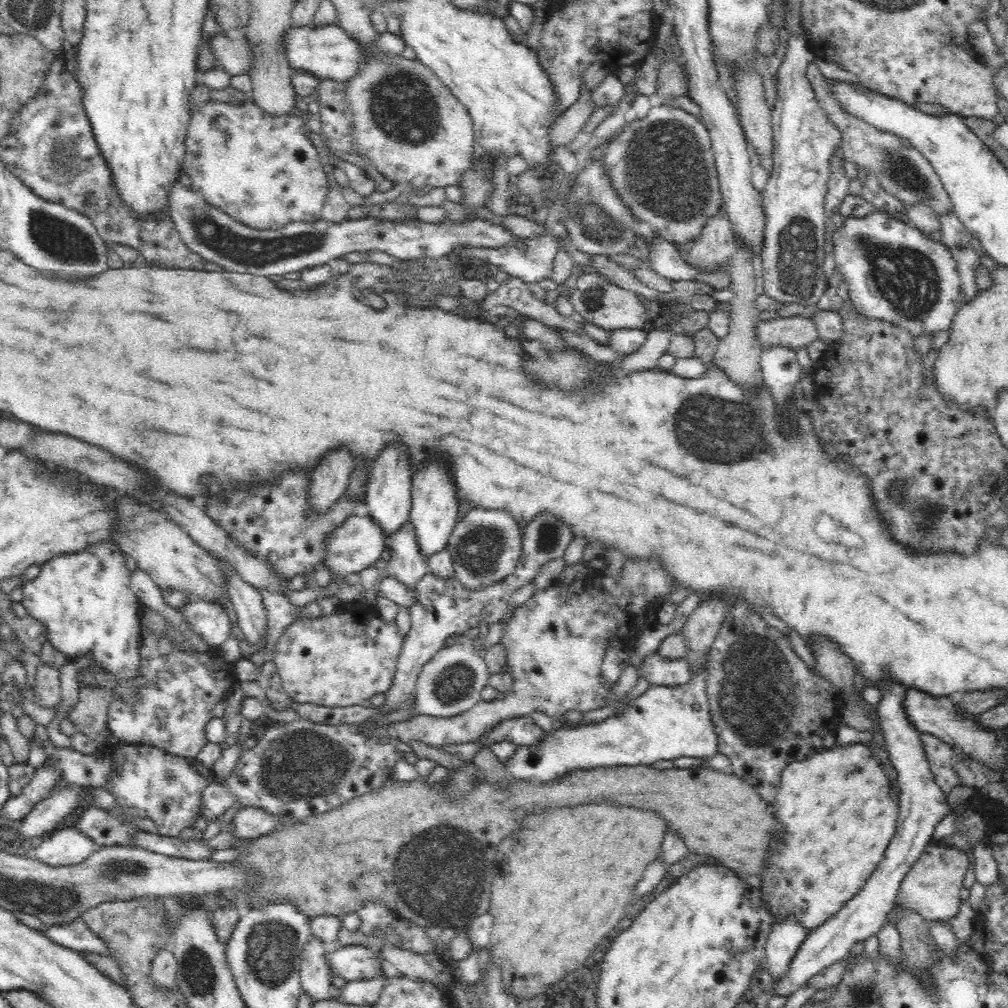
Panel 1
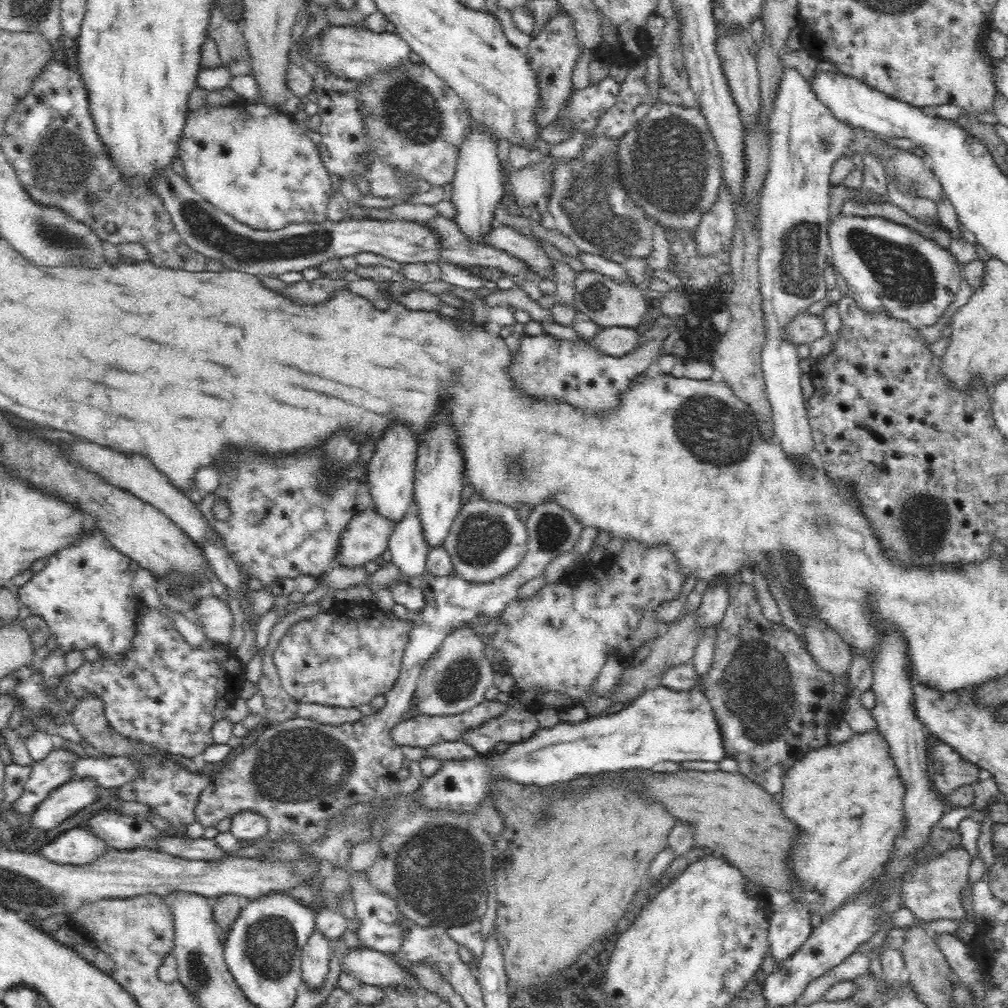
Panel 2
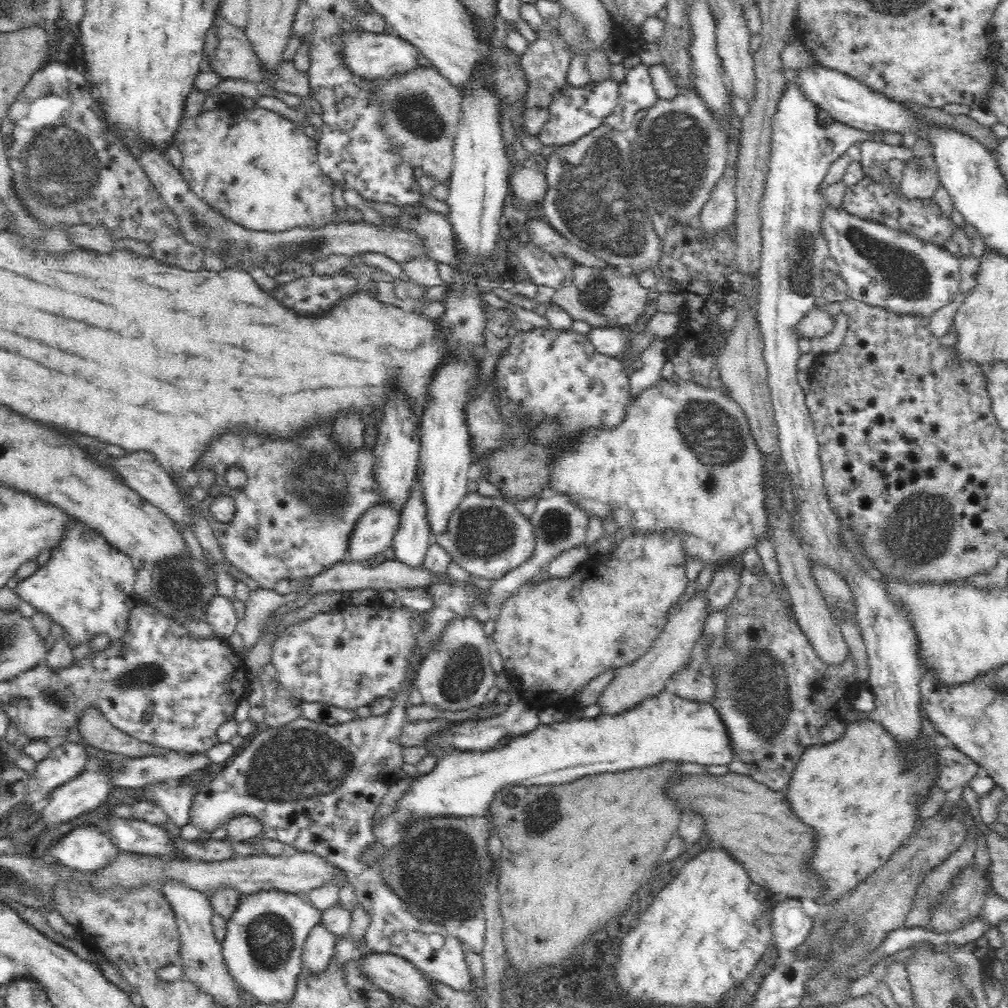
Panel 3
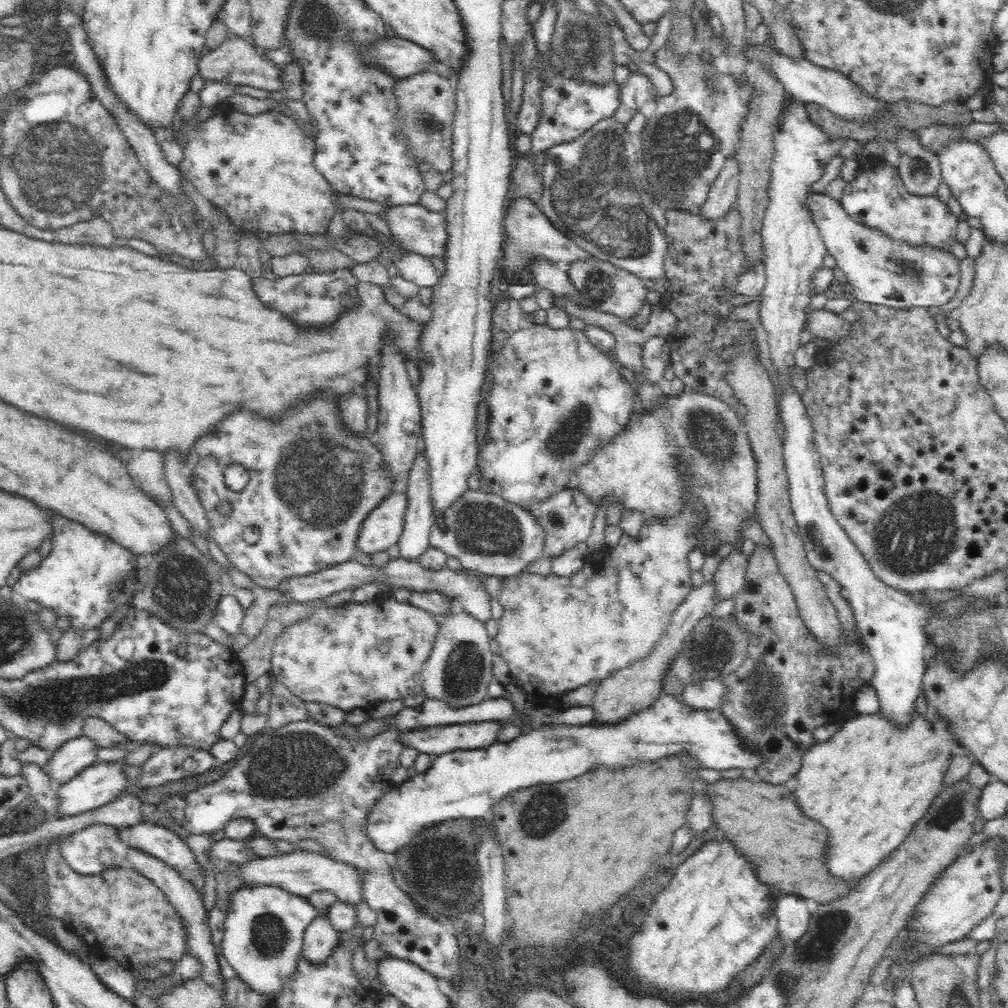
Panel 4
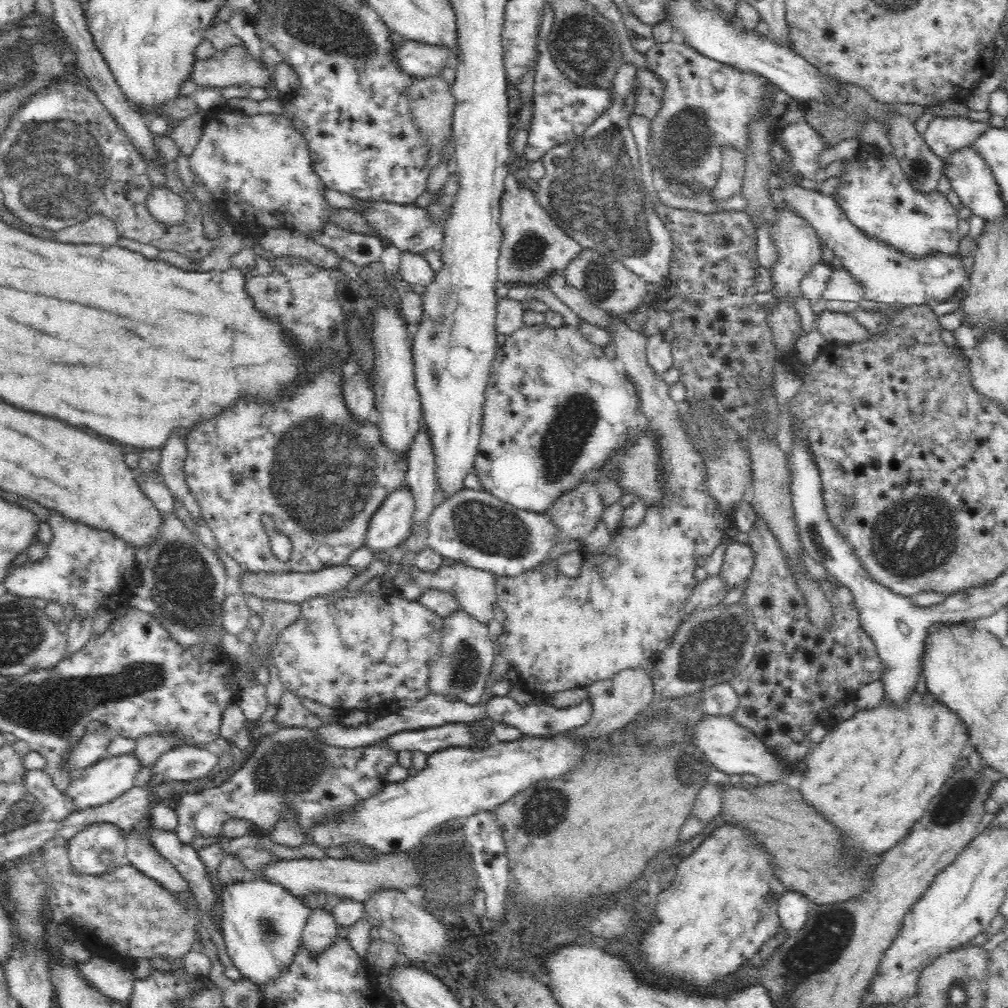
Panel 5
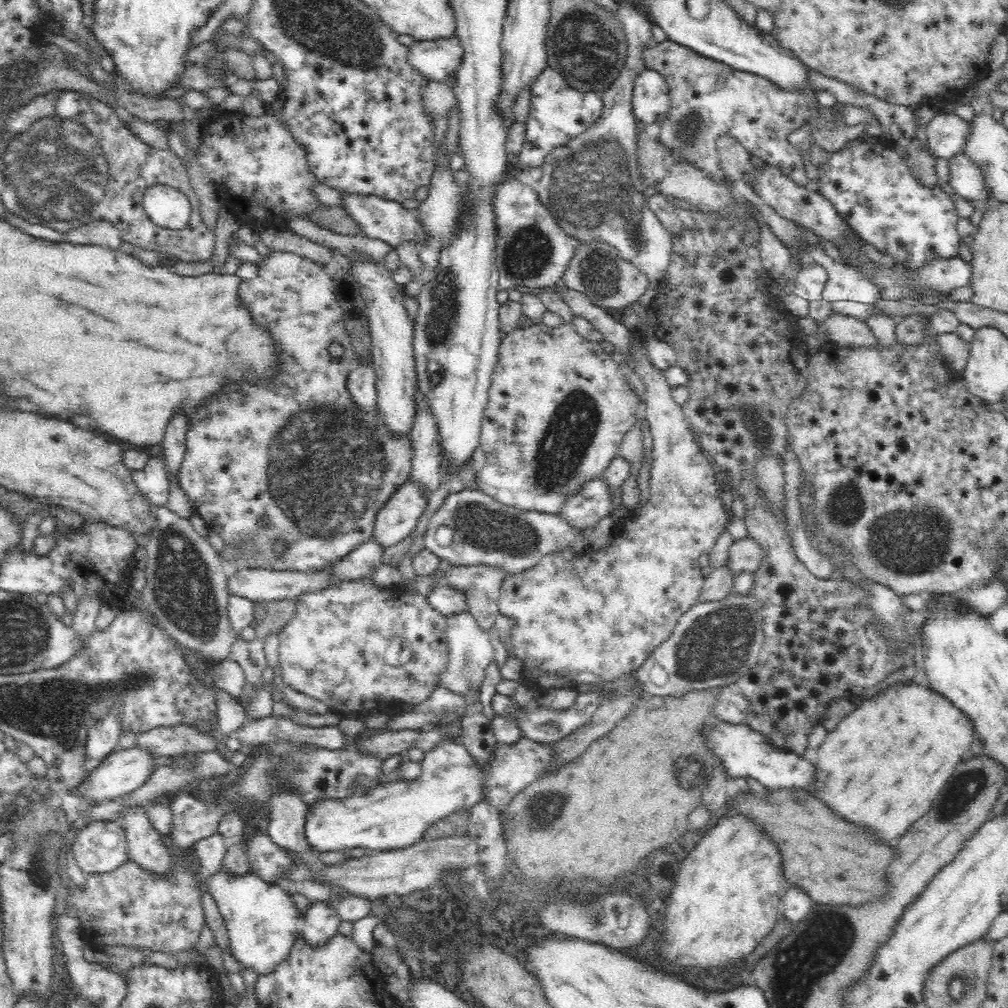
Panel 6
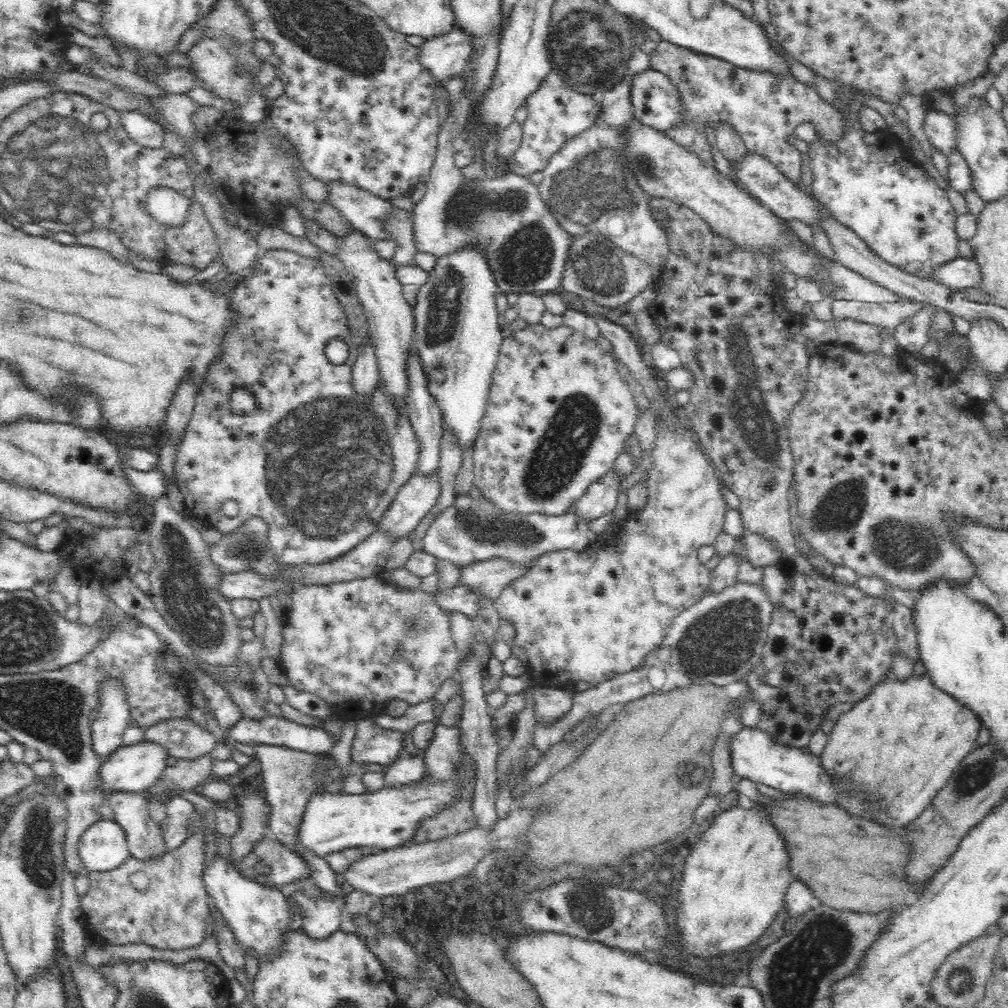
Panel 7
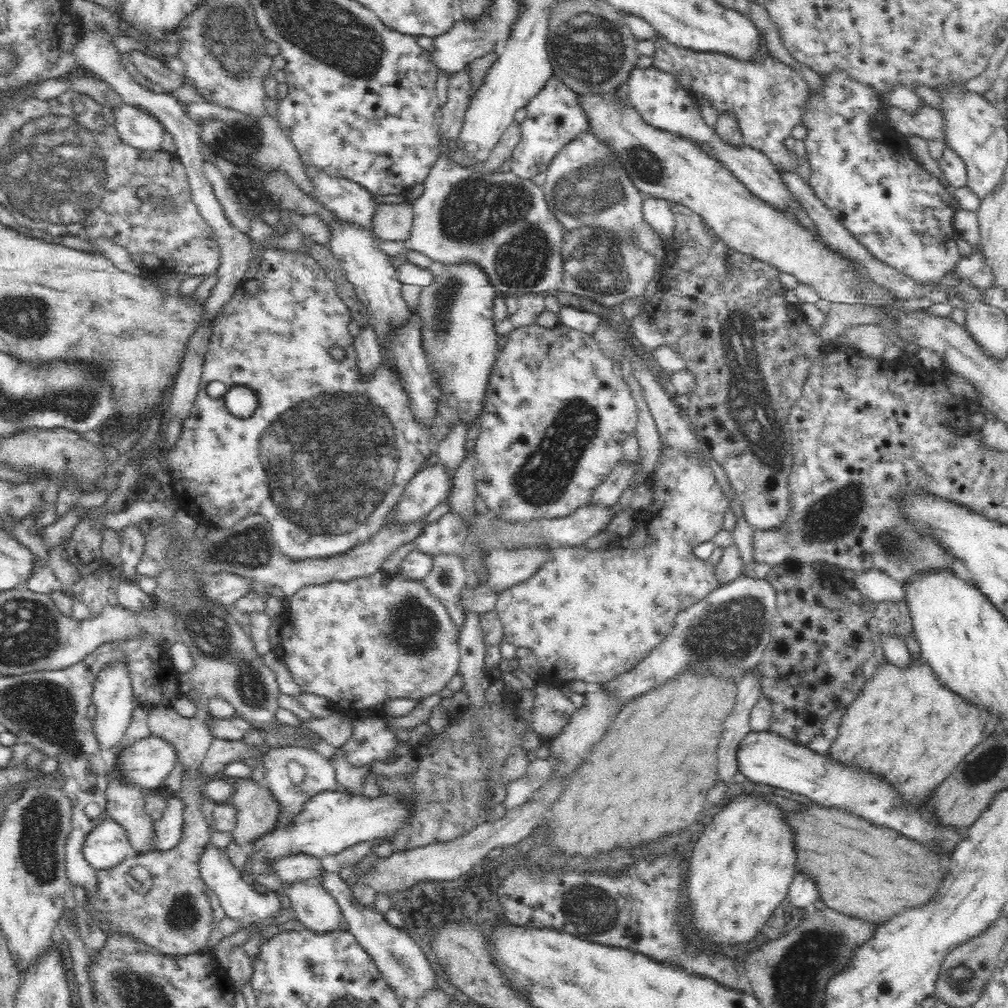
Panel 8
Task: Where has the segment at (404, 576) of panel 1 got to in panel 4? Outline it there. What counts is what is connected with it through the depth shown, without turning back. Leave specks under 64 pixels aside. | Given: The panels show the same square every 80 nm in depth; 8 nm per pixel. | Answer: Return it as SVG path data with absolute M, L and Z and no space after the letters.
M420 434L418 444L416 444L416 454L412 456L412 466L408 470L407 495L409 507L406 513L406 530L404 530L399 542L401 557L408 560L417 560L429 548L429 535L435 516L430 473L430 461L427 455L425 438L423 434Z

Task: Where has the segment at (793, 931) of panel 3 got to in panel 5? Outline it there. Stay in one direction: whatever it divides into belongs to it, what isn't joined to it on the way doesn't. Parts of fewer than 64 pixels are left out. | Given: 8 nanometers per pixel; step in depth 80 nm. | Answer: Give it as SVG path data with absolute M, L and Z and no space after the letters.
M788 888L779 900L779 918L781 924L788 930L798 930L806 922L810 908L810 900L801 892Z

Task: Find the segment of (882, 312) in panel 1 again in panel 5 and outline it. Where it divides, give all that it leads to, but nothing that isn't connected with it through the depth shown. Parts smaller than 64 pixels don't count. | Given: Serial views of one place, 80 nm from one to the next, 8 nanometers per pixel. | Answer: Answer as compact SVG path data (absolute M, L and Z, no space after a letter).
M771 169L765 182L768 202L779 213L792 213L812 226L822 245L827 245L837 255L842 264L858 279L862 280L869 300L891 303L899 302L910 306L919 306L929 301L943 301L966 286L969 272L960 256L948 256L940 253L914 261L900 256L888 245L864 237L856 226L840 212L836 201L815 189L808 189L785 178L778 169Z

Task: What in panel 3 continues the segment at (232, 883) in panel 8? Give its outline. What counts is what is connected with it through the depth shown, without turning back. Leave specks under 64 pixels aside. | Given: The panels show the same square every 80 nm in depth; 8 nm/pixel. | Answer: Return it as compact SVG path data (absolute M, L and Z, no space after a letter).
M274 888L241 893L236 908L226 919L226 935L221 943L223 959L229 973L248 992L258 997L260 1003L288 1000L293 992L300 968L303 966L301 954L306 934L320 920L323 920L323 911L296 894Z

